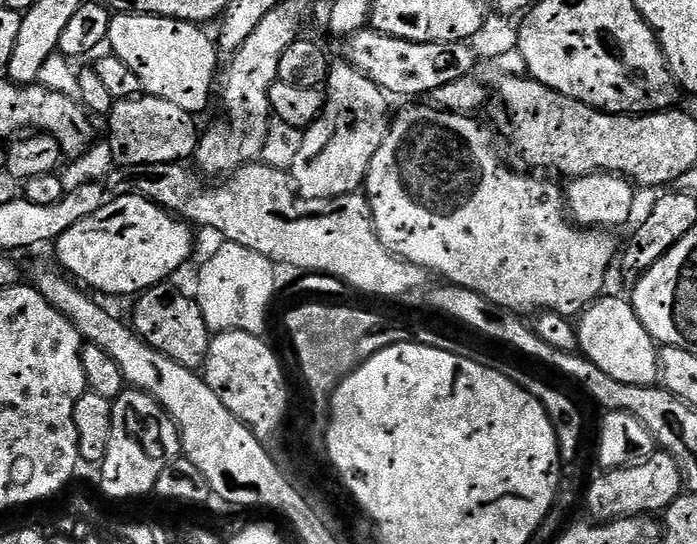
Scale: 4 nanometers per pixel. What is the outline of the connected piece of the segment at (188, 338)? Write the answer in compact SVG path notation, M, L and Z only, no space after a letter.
M165 282L139 293L134 303L136 305L132 308L130 327L144 343L166 354L166 358L170 358L178 366L203 369L210 354L210 342L214 333L206 326L206 318L202 318L202 306L196 299L189 293L187 296L182 289L175 288L172 282Z

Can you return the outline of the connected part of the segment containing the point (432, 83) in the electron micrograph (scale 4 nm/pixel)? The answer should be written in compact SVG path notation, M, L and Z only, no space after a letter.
M368 26L347 37L343 44L343 59L393 97L394 95L412 96L408 98L427 97L434 90L438 90L438 86L446 86L446 82L458 82L458 78L473 75L475 68L472 67L476 64L476 56L472 53L471 43L406 42L402 38L390 38L381 32L373 32Z

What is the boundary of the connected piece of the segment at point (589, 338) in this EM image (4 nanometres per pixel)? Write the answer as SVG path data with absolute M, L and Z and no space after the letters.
M601 295L600 299L595 301L589 308L584 309L579 317L579 351L590 362L594 362L594 366L598 366L598 370L602 370L610 378L614 378L618 382L626 382L630 386L651 388L660 378L660 353L658 345L652 339L652 335L646 330L646 326L642 326L642 322L635 310L632 309L631 303L625 297L623 300L620 296L608 295Z

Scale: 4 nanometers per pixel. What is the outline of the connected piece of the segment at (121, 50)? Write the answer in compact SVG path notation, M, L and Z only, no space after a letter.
M133 11L131 14L113 15L106 44L112 47L109 48L111 55L122 58L122 62L138 74L141 89L147 95L174 102L174 106L182 106L182 110L200 114L208 99L211 96L213 99L214 85L218 80L218 48L213 37L211 40L204 30L190 20L149 16L146 12Z

